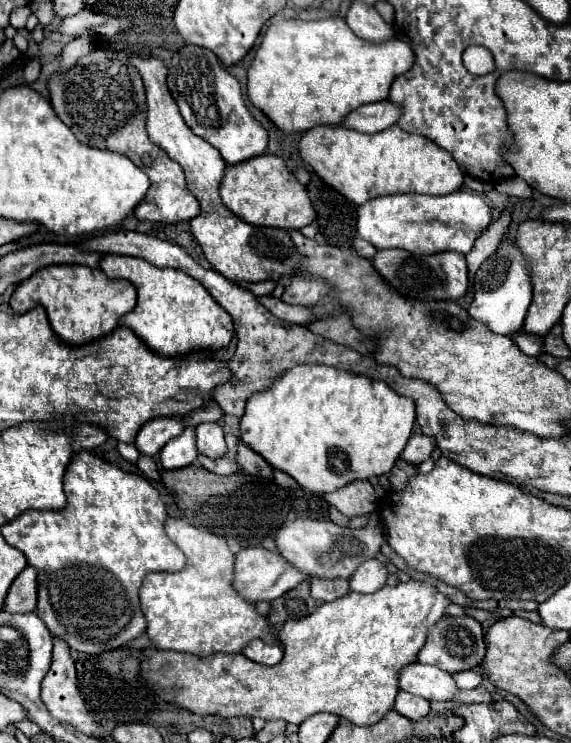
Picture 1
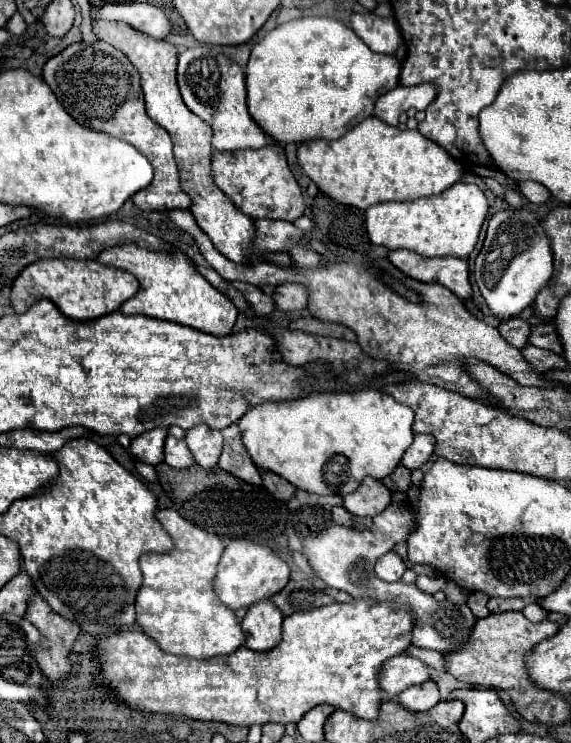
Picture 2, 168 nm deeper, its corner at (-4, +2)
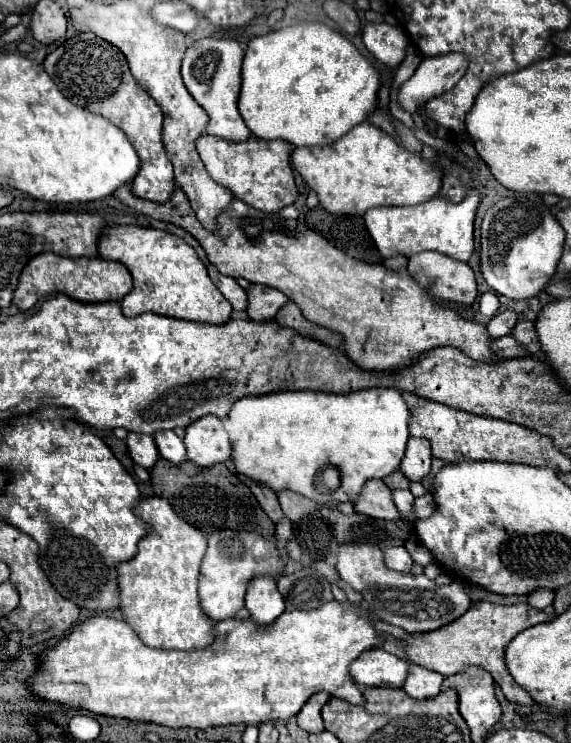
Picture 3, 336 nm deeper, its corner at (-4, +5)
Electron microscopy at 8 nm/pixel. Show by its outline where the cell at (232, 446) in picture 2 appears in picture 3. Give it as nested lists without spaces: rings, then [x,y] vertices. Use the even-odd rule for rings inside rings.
[[[238,474],[238,478],[252,490],[252,494],[256,496],[256,500],[260,502],[264,512],[272,518],[272,522],[280,522],[284,518],[284,514],[280,510],[280,504],[278,504],[278,498],[276,498],[276,492],[272,488],[268,488],[266,484],[258,484],[256,480],[252,480],[248,476],[242,476],[242,474]]]

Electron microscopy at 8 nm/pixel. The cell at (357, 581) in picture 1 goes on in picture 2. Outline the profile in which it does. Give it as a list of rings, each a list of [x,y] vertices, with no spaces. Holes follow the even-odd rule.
[[[388,551],[376,561],[376,575],[384,581],[398,581],[404,575],[404,571],[406,565],[394,551]]]

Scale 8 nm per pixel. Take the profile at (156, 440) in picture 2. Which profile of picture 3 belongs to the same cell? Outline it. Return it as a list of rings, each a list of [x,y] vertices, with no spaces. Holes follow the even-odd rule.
[[[130,432],[128,438],[126,438],[126,444],[128,444],[128,450],[130,450],[130,456],[136,464],[144,466],[144,468],[152,468],[160,454],[158,454],[158,448],[156,448],[156,442],[154,442],[154,436],[150,434],[136,434],[136,432]]]

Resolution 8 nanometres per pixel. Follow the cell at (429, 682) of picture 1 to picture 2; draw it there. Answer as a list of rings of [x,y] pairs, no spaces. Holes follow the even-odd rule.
[[[408,653],[386,659],[378,673],[380,689],[386,695],[398,695],[404,689],[418,685],[422,681],[428,681],[428,679],[430,679],[430,675],[428,675],[426,665],[420,659],[410,657]]]

